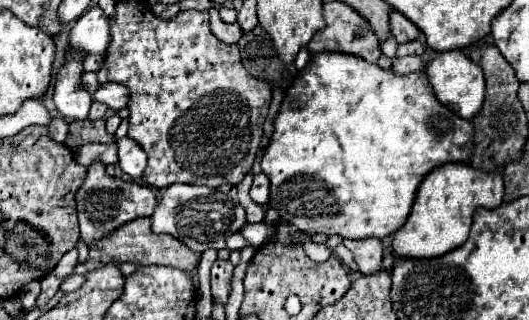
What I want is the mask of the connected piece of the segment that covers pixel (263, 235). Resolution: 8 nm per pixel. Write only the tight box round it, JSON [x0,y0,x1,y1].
[241,223,277,247]

